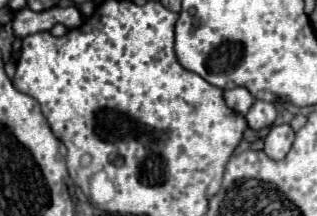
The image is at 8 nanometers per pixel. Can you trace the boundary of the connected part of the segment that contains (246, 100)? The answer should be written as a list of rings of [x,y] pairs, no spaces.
[[[235,87],[235,89],[227,89],[227,91],[223,91],[223,97],[225,97],[225,103],[231,107],[231,109],[235,109],[235,111],[239,111],[239,113],[247,113],[249,111],[249,107],[253,105],[253,95],[245,89],[245,87]]]

